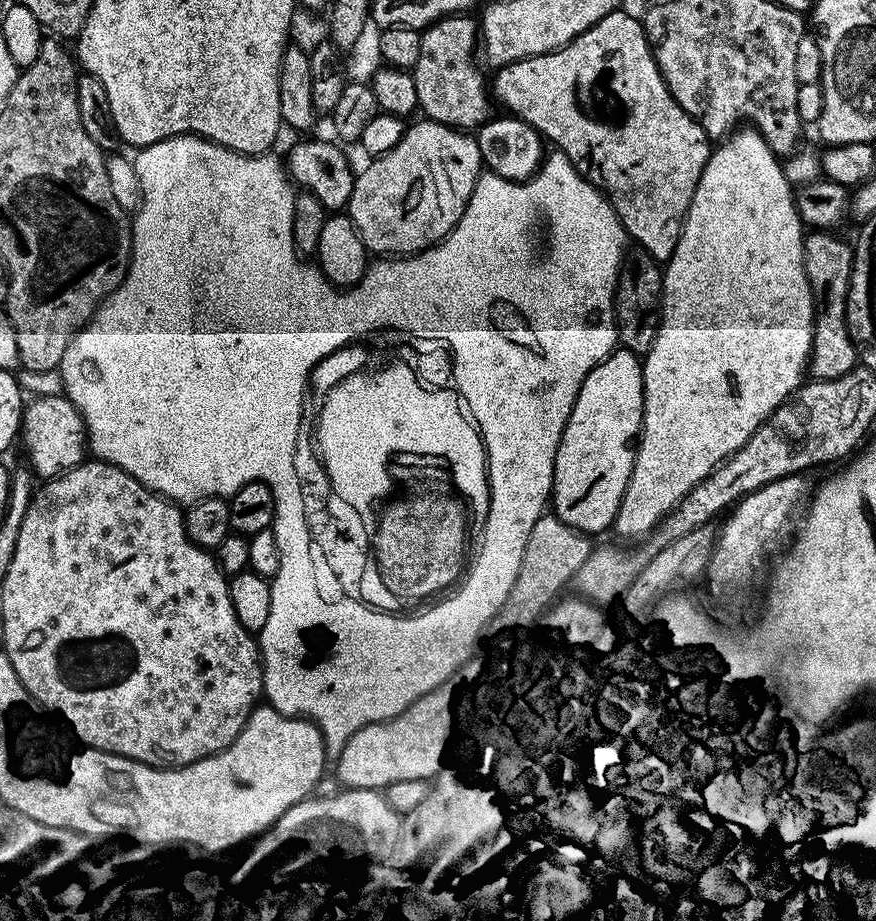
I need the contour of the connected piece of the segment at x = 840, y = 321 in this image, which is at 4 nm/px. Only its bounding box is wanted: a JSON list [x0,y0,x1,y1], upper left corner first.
[804,230,858,380]

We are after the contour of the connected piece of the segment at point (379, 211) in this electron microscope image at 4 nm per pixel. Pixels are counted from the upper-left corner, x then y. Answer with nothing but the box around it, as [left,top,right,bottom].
[346,118,482,254]

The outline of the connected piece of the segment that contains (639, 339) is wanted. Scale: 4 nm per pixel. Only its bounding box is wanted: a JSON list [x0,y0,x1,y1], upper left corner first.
[612,246,664,357]

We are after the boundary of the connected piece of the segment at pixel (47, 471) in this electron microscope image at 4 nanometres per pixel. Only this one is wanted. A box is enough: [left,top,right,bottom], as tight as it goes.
[18,394,89,482]

